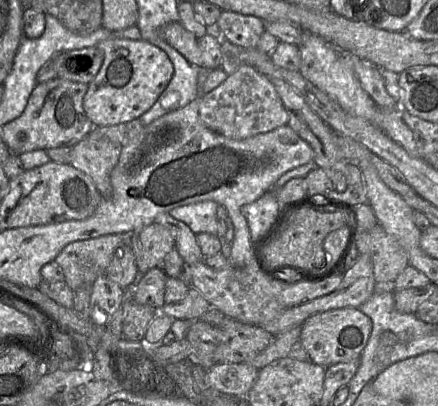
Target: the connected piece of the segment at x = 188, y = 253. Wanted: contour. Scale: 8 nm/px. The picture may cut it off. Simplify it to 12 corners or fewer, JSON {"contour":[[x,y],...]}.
{"contour":[[169,213],[154,223],[170,230],[186,263],[204,261],[197,235]]}

